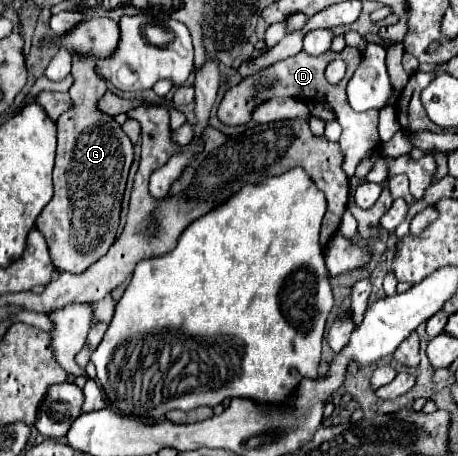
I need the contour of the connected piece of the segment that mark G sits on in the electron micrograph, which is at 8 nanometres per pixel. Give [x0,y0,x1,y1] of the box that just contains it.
[34,54,132,274]

